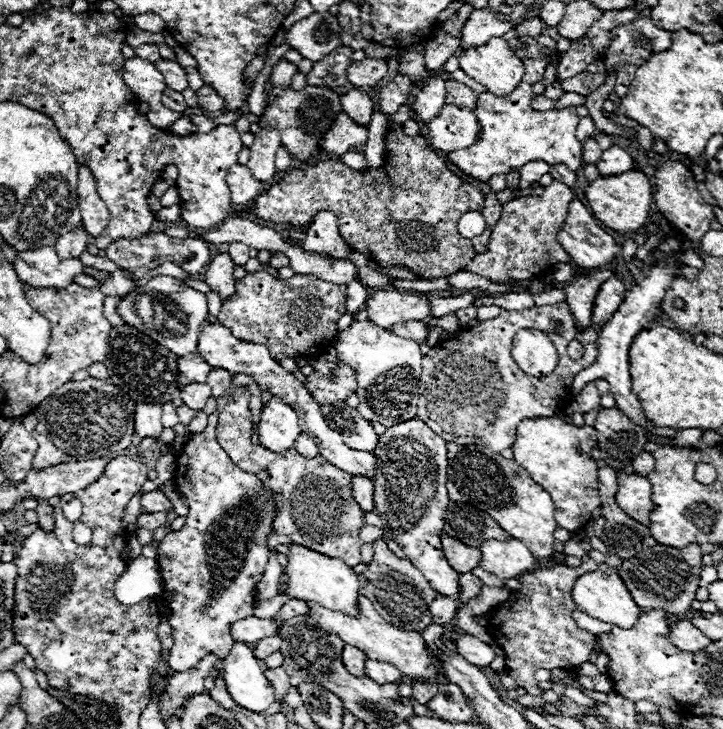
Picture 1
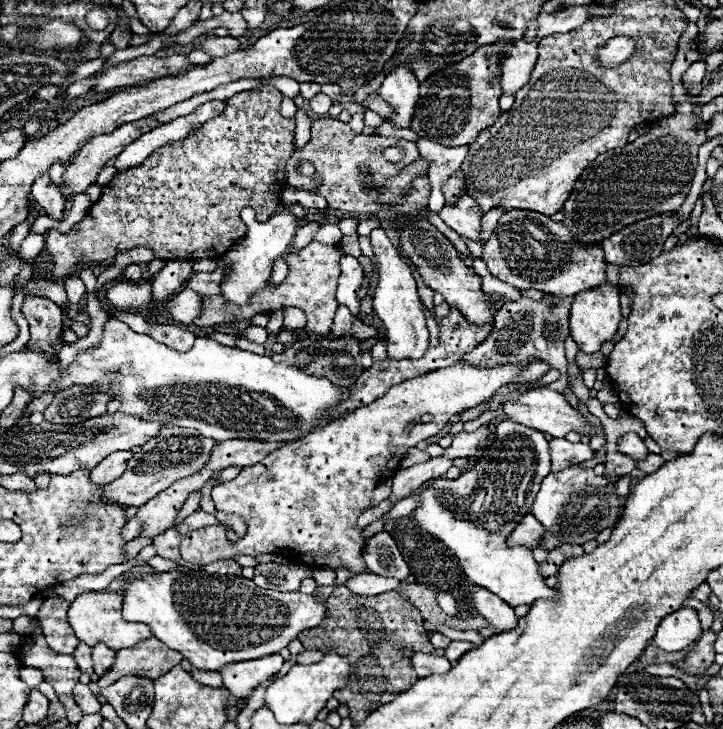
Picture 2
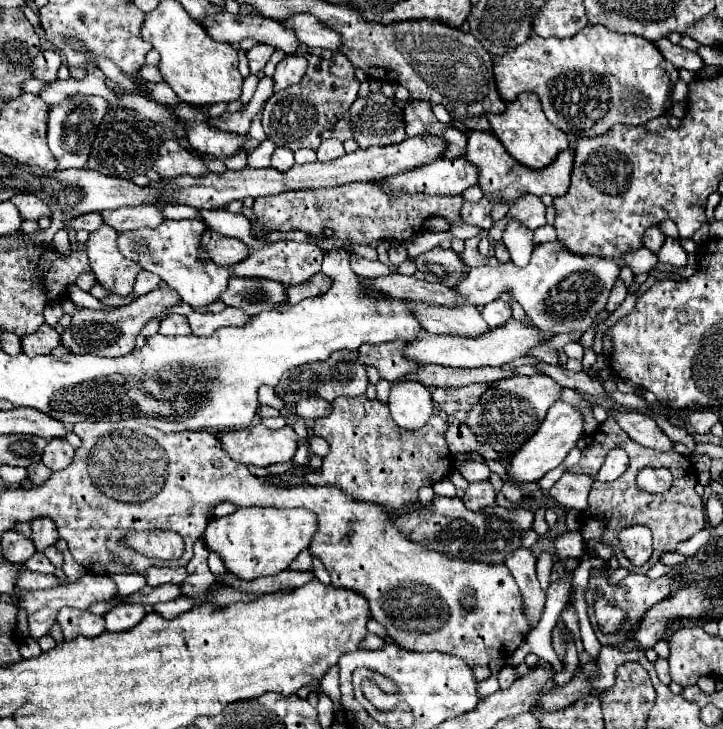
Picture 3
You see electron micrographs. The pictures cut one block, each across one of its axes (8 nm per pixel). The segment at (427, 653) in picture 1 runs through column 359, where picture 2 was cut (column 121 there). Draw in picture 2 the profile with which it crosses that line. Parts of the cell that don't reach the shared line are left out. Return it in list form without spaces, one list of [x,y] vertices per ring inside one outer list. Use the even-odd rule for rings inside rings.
[[[84,592],[76,596],[76,600],[68,608],[68,622],[72,630],[76,632],[78,640],[86,642],[88,646],[94,646],[98,642],[104,642],[112,650],[120,648],[132,648],[140,640],[152,636],[150,628],[146,624],[132,624],[122,618],[122,596],[116,592]]]

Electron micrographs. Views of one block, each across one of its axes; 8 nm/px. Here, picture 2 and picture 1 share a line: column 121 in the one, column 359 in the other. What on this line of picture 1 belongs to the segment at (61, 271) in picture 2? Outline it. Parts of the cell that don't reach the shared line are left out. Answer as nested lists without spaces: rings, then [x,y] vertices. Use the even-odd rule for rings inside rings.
[[[402,126],[386,134],[386,148],[390,154],[380,168],[352,170],[338,158],[326,158],[316,166],[300,166],[290,170],[278,184],[256,198],[256,216],[278,224],[300,226],[308,224],[308,220],[318,210],[330,210],[338,216],[338,228],[346,244],[354,252],[364,254],[368,260],[378,262],[384,268],[406,266],[418,278],[428,280],[460,272],[468,262],[474,260],[476,252],[472,248],[472,242],[458,234],[456,224],[462,214],[484,208],[484,194],[450,172],[444,160],[430,148],[430,144],[422,136],[406,136],[402,132]]]

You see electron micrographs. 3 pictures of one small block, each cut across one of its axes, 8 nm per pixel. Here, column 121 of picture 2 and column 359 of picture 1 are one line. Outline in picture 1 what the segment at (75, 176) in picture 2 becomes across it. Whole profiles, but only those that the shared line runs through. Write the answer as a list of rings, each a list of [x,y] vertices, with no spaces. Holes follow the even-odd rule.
[[[338,114],[332,128],[324,134],[320,146],[330,154],[342,156],[350,148],[356,148],[358,152],[362,152],[366,146],[366,140],[368,140],[366,128],[354,124],[346,114]]]

